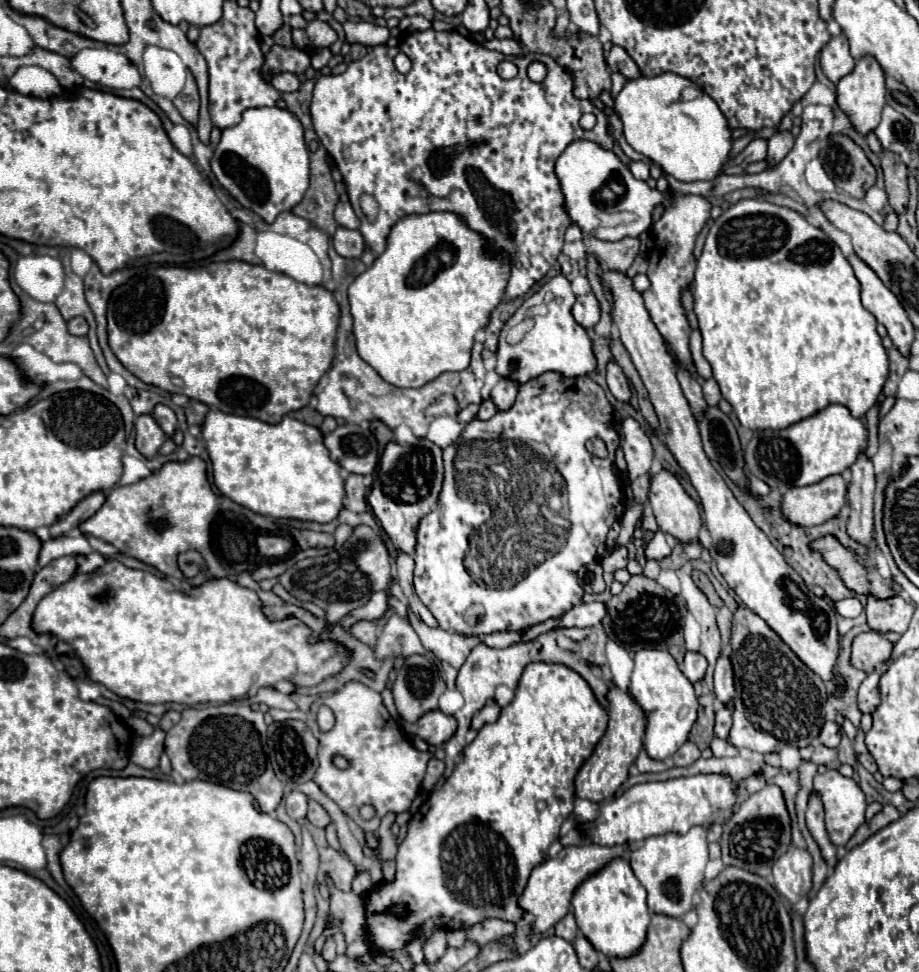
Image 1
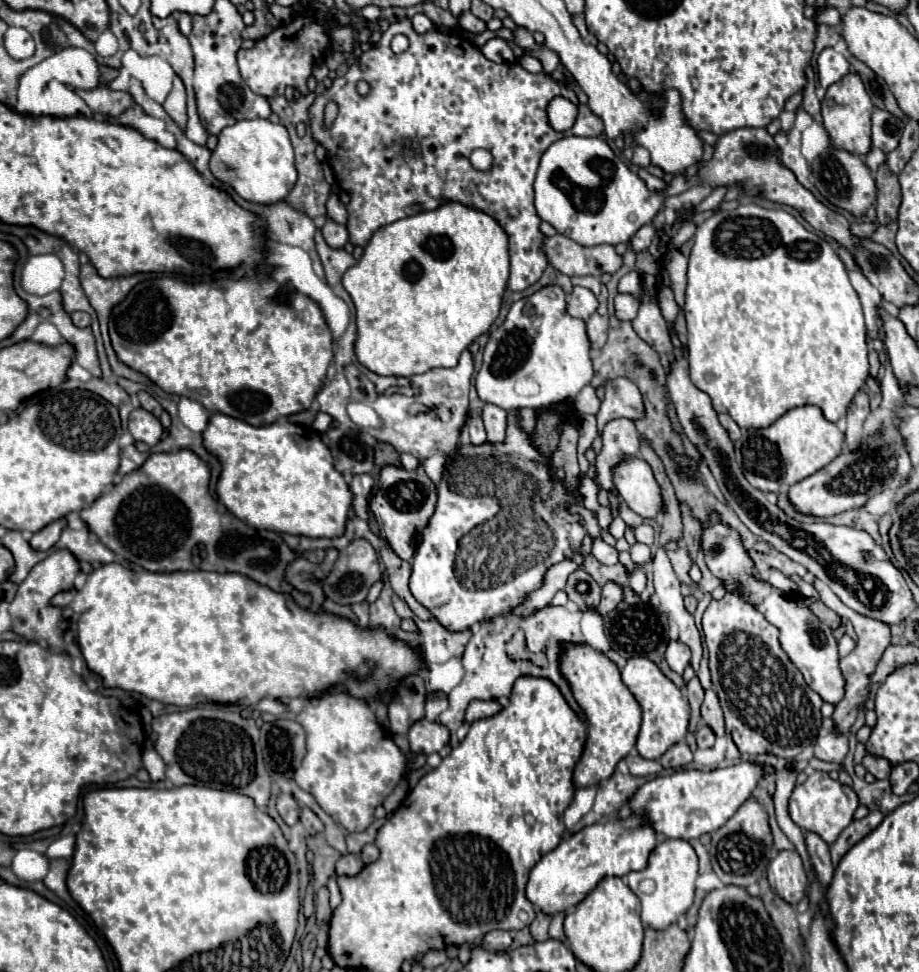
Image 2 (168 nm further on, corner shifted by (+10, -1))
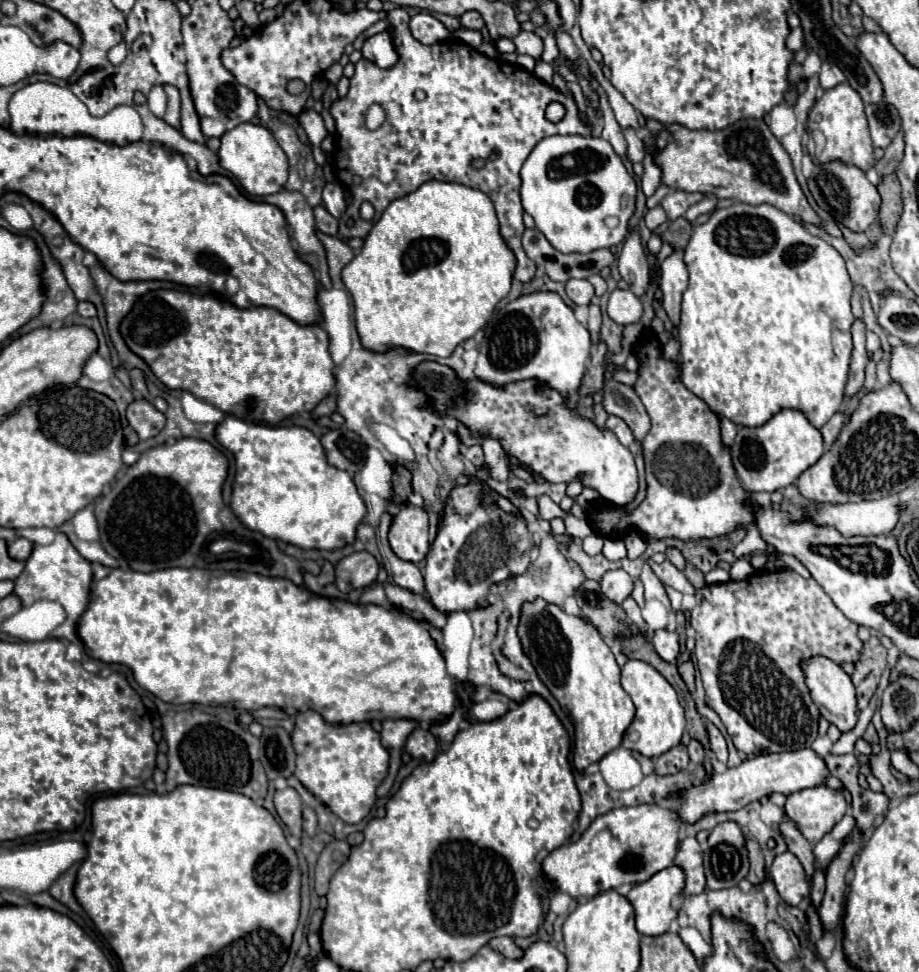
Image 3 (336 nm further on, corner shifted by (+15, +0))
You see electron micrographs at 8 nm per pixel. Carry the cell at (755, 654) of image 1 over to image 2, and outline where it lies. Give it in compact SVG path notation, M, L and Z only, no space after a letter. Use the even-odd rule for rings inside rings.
M728 591L722 599L712 599L706 607L702 631L708 647L712 687L720 699L726 729L740 753L772 753L794 759L802 749L814 745L822 725L822 699L806 685L802 673L798 673L786 653L782 653L778 629L742 593Z

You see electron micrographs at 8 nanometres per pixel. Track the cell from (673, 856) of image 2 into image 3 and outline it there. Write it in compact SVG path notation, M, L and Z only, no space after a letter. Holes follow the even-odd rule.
M673 864L665 870L659 870L655 872L649 880L645 882L639 882L635 884L629 894L627 894L627 900L633 904L635 908L635 916L637 916L637 930L639 934L645 934L645 936L661 936L669 930L671 922L677 918L677 910L671 906L671 902L679 896L683 896L683 888L685 888L685 872L681 866Z

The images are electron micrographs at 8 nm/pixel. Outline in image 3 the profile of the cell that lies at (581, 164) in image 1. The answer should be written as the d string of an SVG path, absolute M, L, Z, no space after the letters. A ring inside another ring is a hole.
M549 136L541 140L521 168L521 202L527 214L533 216L537 228L547 240L565 254L593 252L599 248L611 248L621 244L629 234L629 220L635 212L637 184L615 154L609 142L603 138L585 136Z

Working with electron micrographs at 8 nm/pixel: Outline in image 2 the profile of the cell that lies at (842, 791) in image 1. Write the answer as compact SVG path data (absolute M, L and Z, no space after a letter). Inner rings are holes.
M814 771L812 775L808 775L806 783L798 785L792 791L790 801L788 801L790 819L802 831L812 831L812 833L820 835L828 845L832 845L836 841L836 837L842 833L842 829L846 825L850 825L856 807L858 807L858 797L856 797L854 789L848 785L842 785L840 781L832 781L828 777L828 773L824 773L824 771Z

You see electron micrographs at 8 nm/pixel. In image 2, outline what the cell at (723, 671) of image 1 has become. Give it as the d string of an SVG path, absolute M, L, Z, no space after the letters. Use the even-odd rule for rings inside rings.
M706 691L706 699L702 703L702 719L714 731L716 737L724 735L724 717L722 717L722 709L714 691Z

